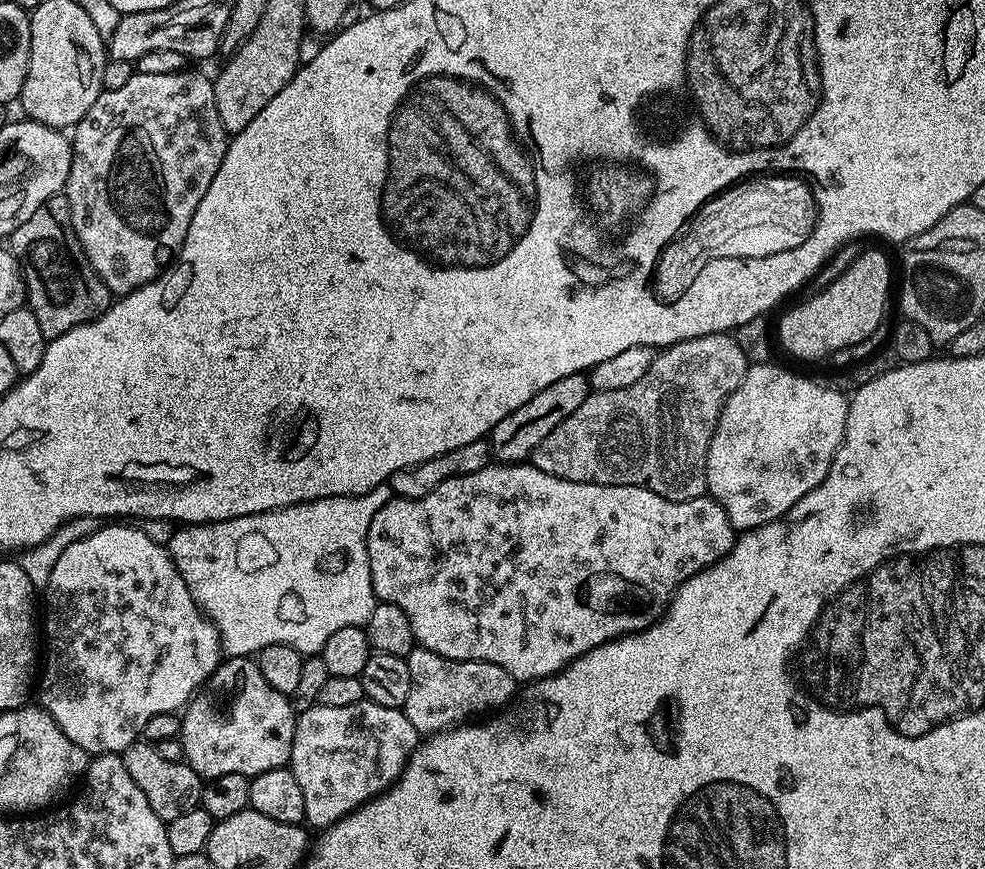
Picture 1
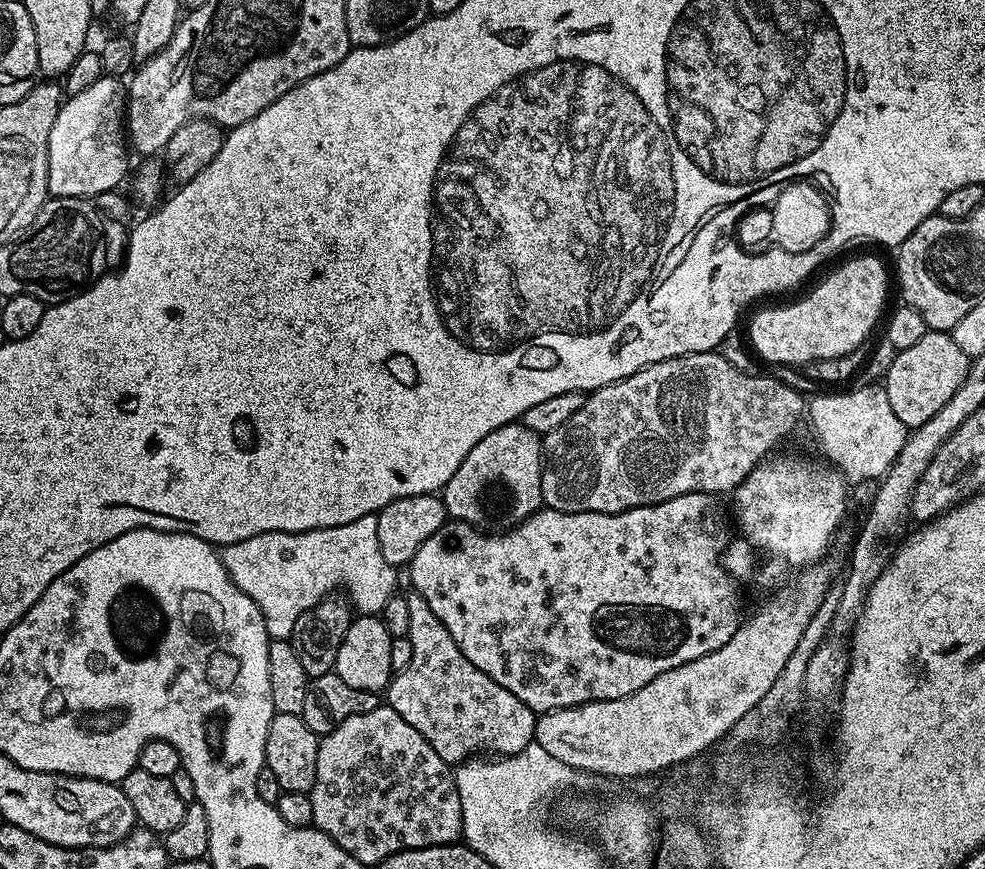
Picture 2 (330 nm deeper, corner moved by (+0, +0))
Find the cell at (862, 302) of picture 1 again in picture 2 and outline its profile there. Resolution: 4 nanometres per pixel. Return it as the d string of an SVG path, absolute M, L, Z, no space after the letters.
M856 256L841 268L834 269L809 296L793 304L784 304L781 308L762 309L753 318L747 332L755 355L761 361L769 360L772 364L803 366L818 358L838 358L838 354L850 354L850 350L865 343L863 340L871 334L872 327L876 323L879 325L885 315L888 276L890 280L889 269L888 272L884 269L878 257Z

